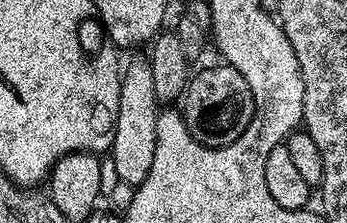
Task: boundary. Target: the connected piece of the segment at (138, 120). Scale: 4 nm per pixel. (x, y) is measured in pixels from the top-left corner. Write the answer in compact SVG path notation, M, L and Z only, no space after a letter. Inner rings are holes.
M145 62L134 63L130 68L125 68L120 85L120 105L116 113L116 129L114 130L114 143L110 146L108 158L114 162L114 171L117 182L127 183L129 187L139 187L148 177L152 169L152 156L156 153L156 121L160 104L156 97L156 85L152 82L152 69Z

